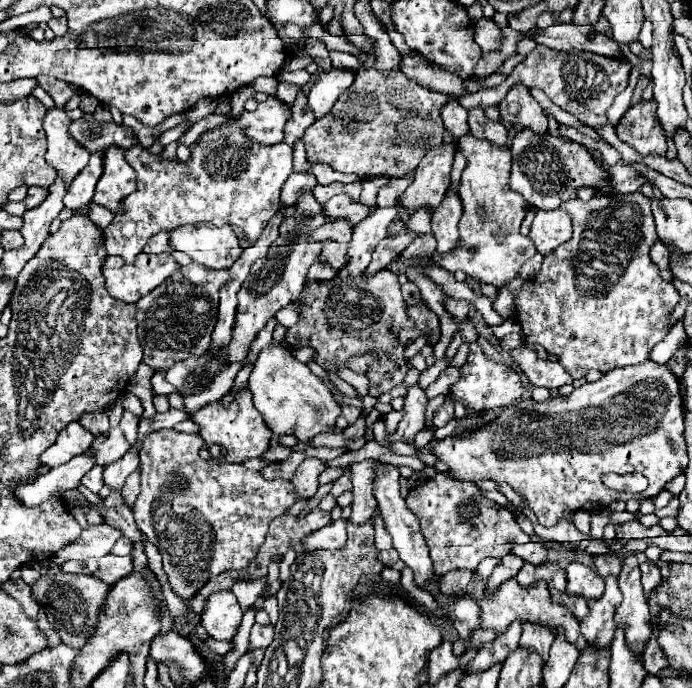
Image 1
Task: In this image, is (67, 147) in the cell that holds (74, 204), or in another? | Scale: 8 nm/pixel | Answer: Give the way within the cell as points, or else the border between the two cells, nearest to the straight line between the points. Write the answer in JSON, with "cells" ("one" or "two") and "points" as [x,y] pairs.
{"cells":"two","points":[[67,188],[74,180],[74,177],[88,164],[91,153]]}

